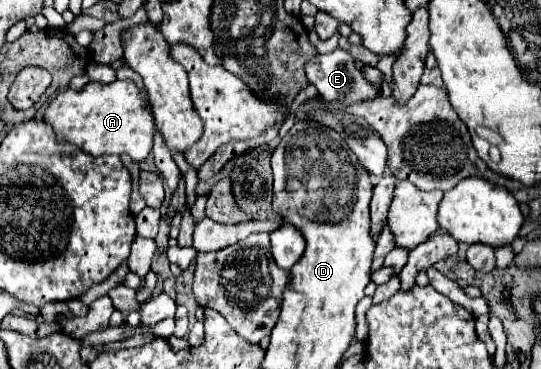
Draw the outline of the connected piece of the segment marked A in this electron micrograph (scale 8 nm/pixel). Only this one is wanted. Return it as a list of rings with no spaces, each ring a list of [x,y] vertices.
[[[89,81],[81,91],[61,91],[45,111],[45,121],[51,123],[59,141],[69,141],[93,157],[101,155],[131,155],[135,161],[145,161],[153,147],[155,119],[149,99],[141,97],[139,87],[131,81],[97,83]]]

